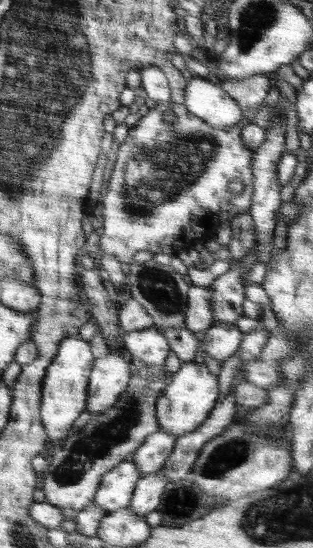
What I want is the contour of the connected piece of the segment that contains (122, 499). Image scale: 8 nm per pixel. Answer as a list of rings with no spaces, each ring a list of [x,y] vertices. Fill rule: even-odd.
[[[132,460],[118,464],[104,475],[96,495],[92,497],[92,502],[104,508],[106,513],[128,506],[141,479],[141,472]]]

